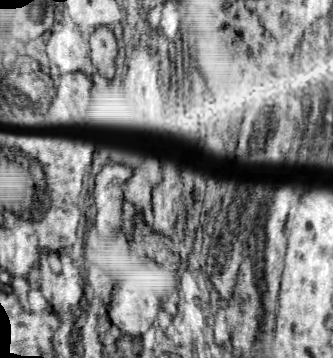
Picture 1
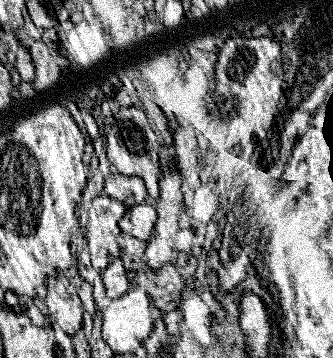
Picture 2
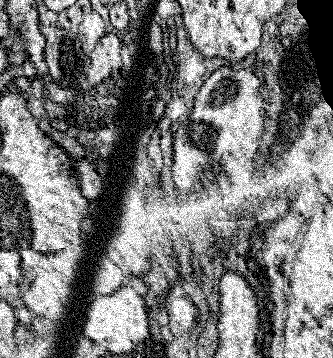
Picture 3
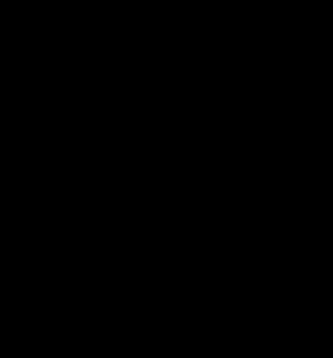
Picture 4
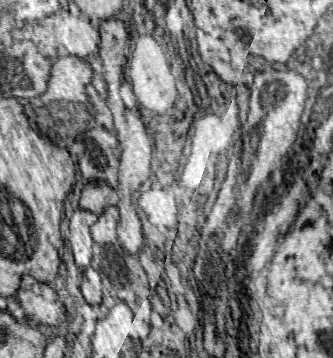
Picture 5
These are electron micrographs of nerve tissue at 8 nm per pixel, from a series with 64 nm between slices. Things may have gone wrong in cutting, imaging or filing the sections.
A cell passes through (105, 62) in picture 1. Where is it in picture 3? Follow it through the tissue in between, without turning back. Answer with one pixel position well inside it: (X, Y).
(119, 13)

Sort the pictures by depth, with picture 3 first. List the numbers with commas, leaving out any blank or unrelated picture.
3, 2, 1, 5

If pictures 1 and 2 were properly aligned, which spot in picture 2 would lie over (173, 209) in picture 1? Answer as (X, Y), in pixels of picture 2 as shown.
(168, 238)

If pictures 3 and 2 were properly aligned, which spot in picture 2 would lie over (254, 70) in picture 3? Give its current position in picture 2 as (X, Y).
(275, 32)

